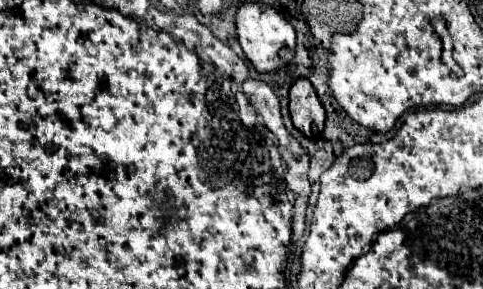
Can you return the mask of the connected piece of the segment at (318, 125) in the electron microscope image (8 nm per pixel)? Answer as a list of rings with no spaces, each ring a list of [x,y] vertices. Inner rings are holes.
[[[297,79],[289,89],[289,111],[293,125],[305,135],[315,137],[323,131],[325,123],[325,109],[309,83],[309,79]]]

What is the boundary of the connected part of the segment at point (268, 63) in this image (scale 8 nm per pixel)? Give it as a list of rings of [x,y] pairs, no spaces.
[[[241,1],[235,15],[237,39],[245,51],[245,57],[253,63],[259,73],[271,73],[285,67],[295,53],[295,29],[283,17],[281,11],[261,3],[261,1]]]

